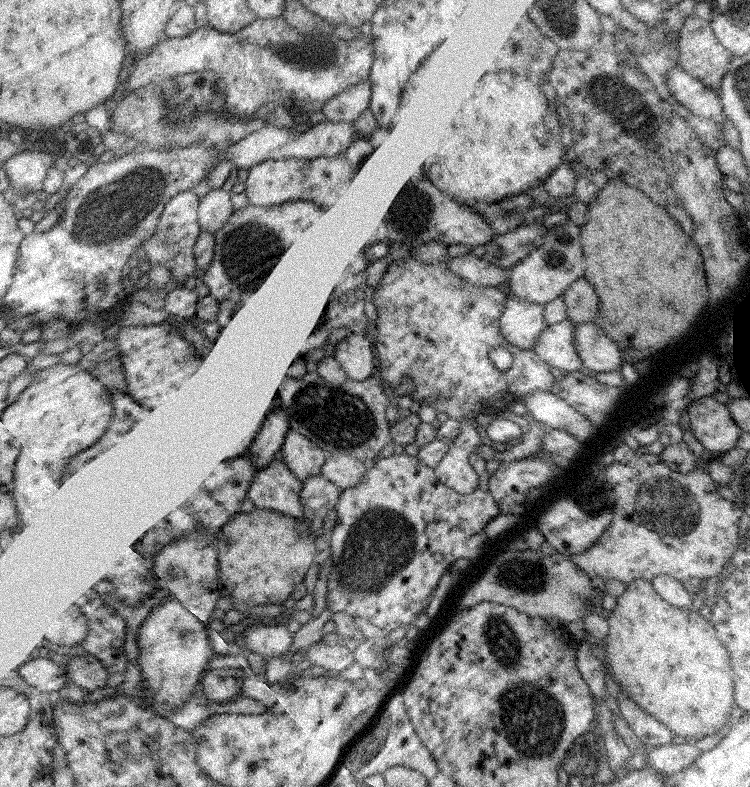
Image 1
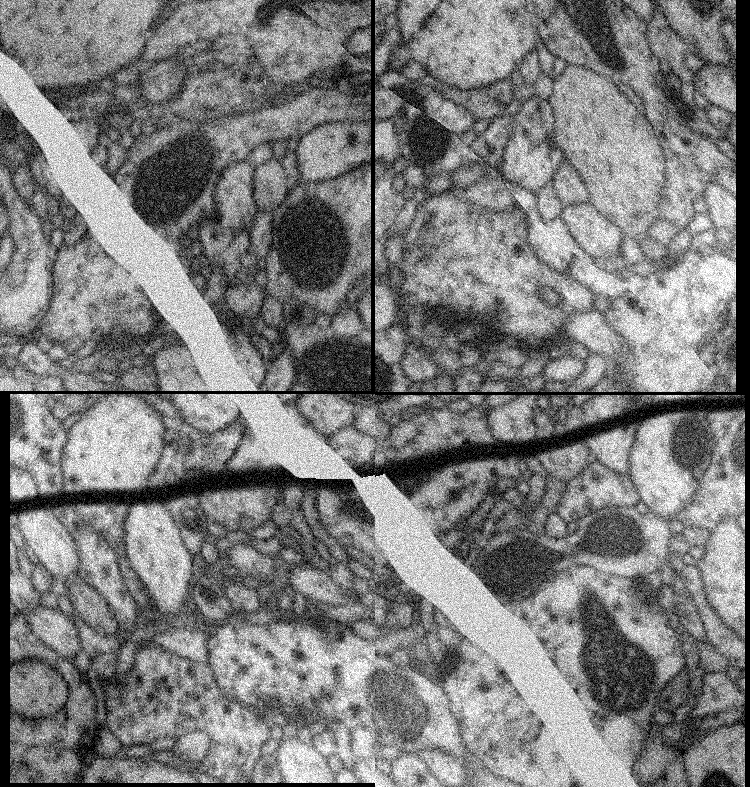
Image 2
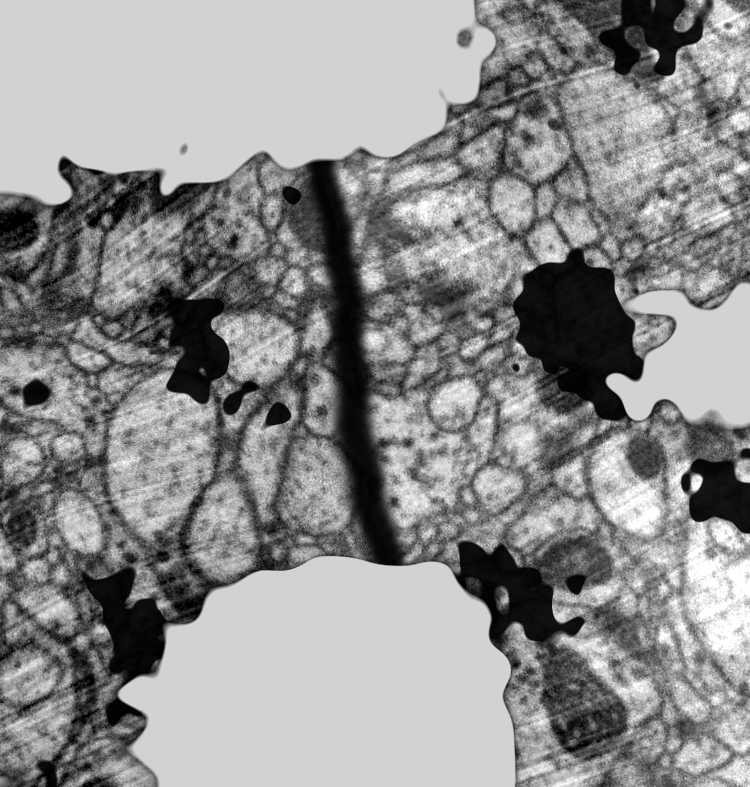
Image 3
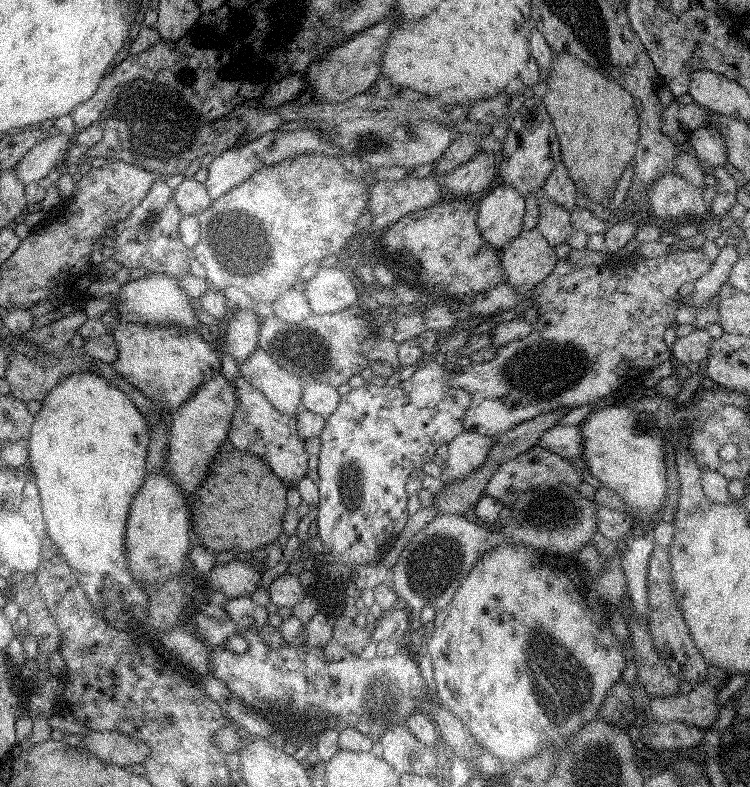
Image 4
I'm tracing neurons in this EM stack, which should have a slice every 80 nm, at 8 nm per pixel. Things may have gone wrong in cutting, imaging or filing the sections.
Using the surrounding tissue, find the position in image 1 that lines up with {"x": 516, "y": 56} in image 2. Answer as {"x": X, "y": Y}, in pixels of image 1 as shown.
{"x": 534, "y": 167}

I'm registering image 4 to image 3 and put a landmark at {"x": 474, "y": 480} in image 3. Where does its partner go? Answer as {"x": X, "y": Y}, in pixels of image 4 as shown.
{"x": 455, "y": 442}

